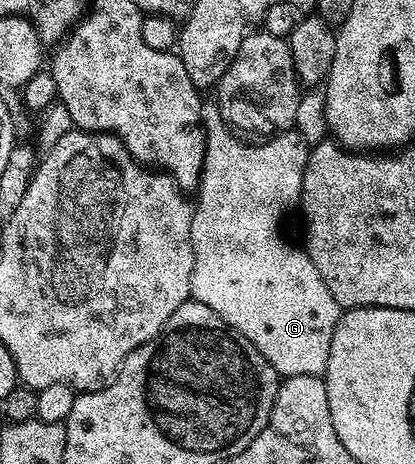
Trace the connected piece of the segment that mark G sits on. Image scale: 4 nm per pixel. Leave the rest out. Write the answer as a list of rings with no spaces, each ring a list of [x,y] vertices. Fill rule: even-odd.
[[[215,103],[204,104],[203,129],[207,133],[207,138],[205,139],[205,163],[203,164],[203,174],[199,180],[199,188],[197,190],[199,201],[196,200],[194,202],[195,218],[191,228],[191,254],[193,255],[191,297],[196,301],[205,303],[205,307],[209,307],[209,311],[213,311],[225,324],[230,325],[233,331],[237,331],[242,337],[249,339],[249,343],[253,343],[253,347],[257,347],[257,351],[261,351],[261,355],[265,355],[268,363],[279,372],[280,378],[292,377],[293,375],[313,375],[317,377],[326,374],[327,364],[329,363],[329,343],[333,343],[333,331],[339,322],[341,310],[337,299],[333,299],[329,287],[325,287],[317,267],[313,267],[313,263],[300,246],[298,249],[297,246],[290,245],[287,242],[287,233],[283,230],[283,224],[286,223],[287,216],[291,213],[291,208],[294,210],[299,203],[309,146],[305,143],[305,139],[294,131],[276,133],[274,137],[260,140],[258,143],[240,139],[232,132],[227,122],[223,120],[219,113],[218,104]]]

